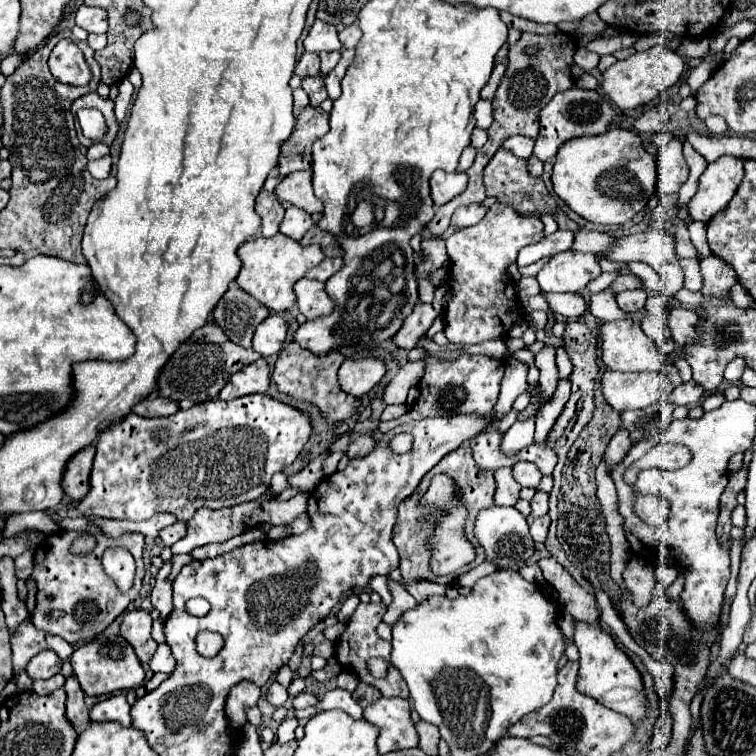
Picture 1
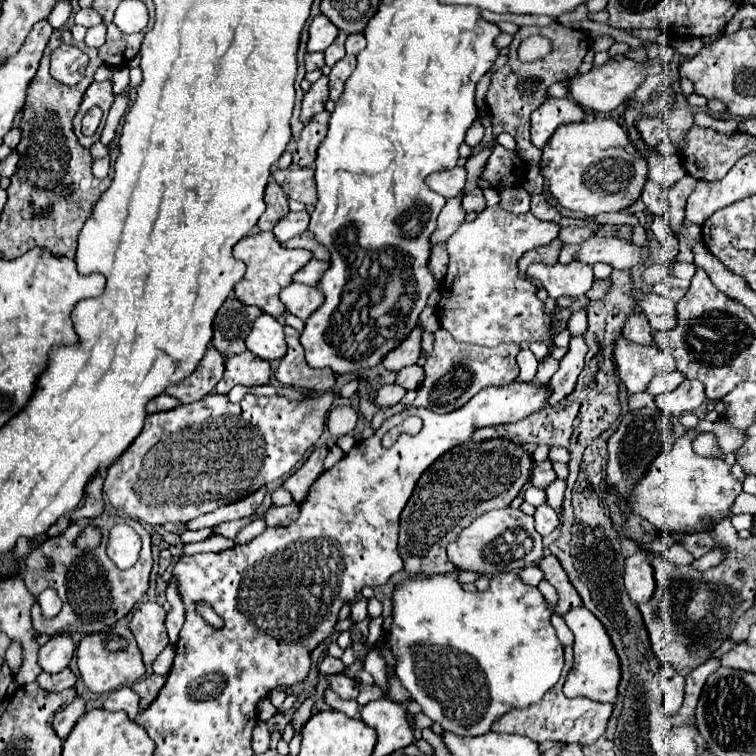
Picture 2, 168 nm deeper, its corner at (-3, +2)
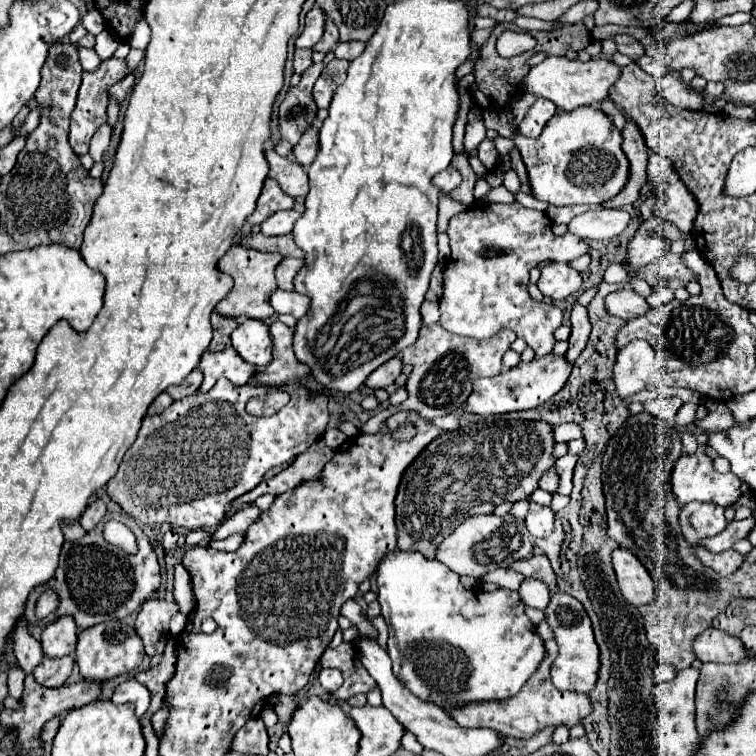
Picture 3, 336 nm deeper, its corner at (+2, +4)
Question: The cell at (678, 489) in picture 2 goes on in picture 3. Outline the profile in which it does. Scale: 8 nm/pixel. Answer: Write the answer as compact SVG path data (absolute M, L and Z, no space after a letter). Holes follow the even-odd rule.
M700 446L694 456L682 454L680 460L676 462L674 472L672 472L672 490L674 490L676 498L678 498L678 502L682 506L686 506L692 500L712 502L712 504L718 504L718 506L734 504L740 498L740 480L730 472L728 474L716 472L712 468L712 460L704 454L704 450L706 450L706 446Z

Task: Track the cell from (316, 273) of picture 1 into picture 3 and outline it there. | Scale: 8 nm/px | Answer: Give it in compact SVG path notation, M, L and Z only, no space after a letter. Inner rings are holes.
M282 258L282 262L276 266L276 282L282 290L292 290L292 278L302 268L300 258Z

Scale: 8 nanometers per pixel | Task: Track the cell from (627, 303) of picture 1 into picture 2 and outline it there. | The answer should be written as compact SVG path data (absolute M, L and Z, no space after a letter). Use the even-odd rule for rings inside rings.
M633 312L631 316L627 316L623 336L637 342L637 344L653 344L651 326L647 324L647 318L641 312Z

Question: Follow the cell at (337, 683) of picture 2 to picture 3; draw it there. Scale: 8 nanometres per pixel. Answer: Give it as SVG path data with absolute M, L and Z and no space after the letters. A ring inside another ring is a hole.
M322 668L318 674L318 680L324 690L336 692L342 686L342 672L336 668Z

